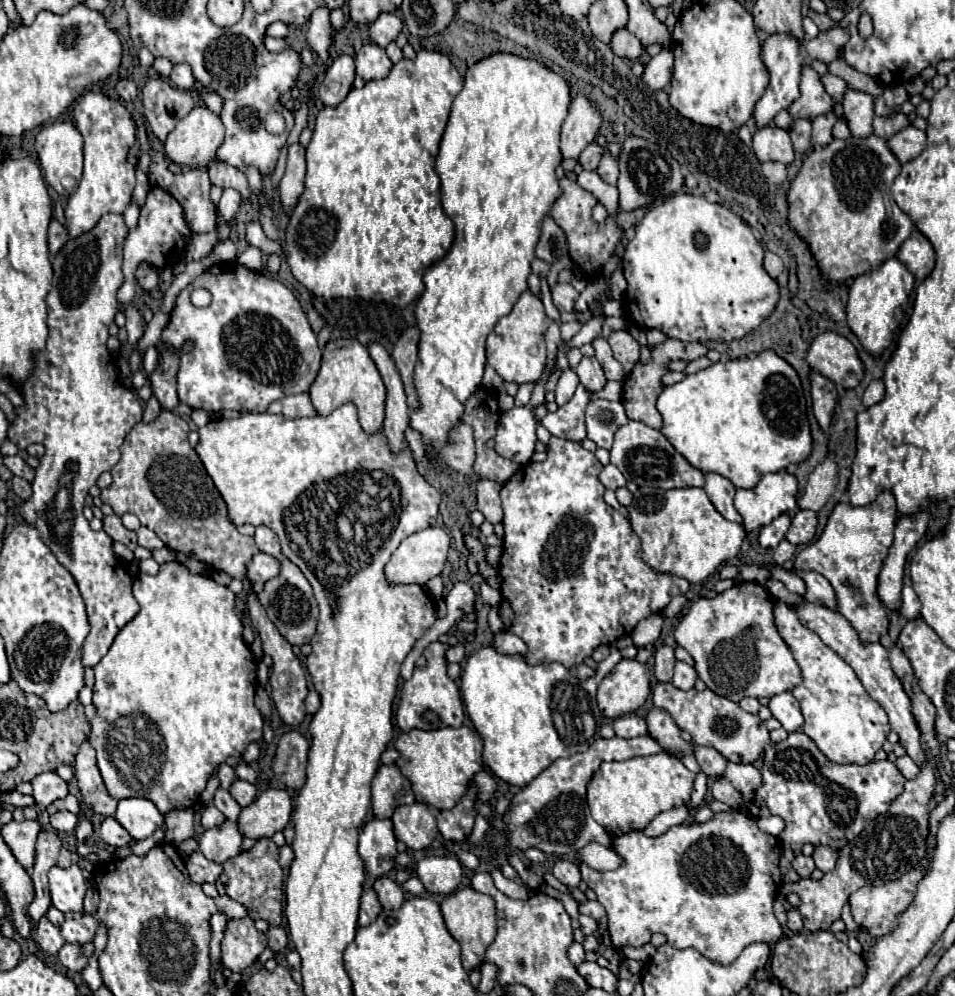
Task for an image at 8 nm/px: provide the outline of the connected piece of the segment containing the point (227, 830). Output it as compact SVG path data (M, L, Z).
M225 820L221 824L221 828L211 828L201 834L197 852L201 852L211 862L223 864L227 858L233 858L235 854L239 854L241 840L243 840L243 836L235 828L235 824Z

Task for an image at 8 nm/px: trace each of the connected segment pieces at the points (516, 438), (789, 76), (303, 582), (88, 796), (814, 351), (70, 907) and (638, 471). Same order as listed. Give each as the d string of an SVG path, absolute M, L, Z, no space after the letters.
M527 406L511 408L501 414L495 436L495 452L519 466L527 464L535 452L535 418Z
M789 34L769 36L761 48L761 60L769 72L769 84L767 84L763 96L759 98L759 102L755 104L755 112L753 112L753 118L759 128L771 124L775 114L783 108L789 108L791 102L799 96L799 78L801 78L801 64L803 64L799 42L795 38L791 38Z
M281 560L281 572L279 576L271 578L263 592L257 594L261 606L265 608L269 620L277 626L277 630L281 632L281 636L291 644L291 646L301 646L307 644L311 640L311 636L315 634L315 626L317 626L317 602L313 598L313 590L311 584L307 582L307 578L303 576L303 572L291 562L291 560Z
M89 742L81 744L73 770L75 770L75 778L79 782L79 788L81 788L83 802L101 816L113 816L117 800L113 800L103 786L103 778L99 774L97 762L95 762L95 750L89 746Z
M823 332L807 350L807 364L843 388L855 388L863 378L863 362L855 346L837 332Z
M77 864L63 870L59 866L53 866L49 870L49 890L51 890L51 902L57 910L63 914L67 912L83 912L83 898L89 882L85 872Z
M629 420L627 424L619 426L615 432L615 442L611 448L611 464L621 470L627 480L635 482L637 486L649 486L649 488L703 488L705 476L703 472L695 470L675 448L669 444L669 440L655 428L649 428L643 422Z

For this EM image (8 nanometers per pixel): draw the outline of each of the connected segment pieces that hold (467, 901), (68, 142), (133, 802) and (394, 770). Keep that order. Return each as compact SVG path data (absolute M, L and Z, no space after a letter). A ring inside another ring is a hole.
M459 888L457 892L449 894L441 902L441 912L445 918L445 926L451 932L451 936L461 944L461 958L463 958L463 968L467 972L477 970L483 962L483 954L487 946L495 940L495 902L491 896L479 894L473 888Z
M55 122L43 128L45 130L41 130L35 138L35 150L37 150L37 158L41 164L45 182L59 196L69 196L75 192L83 170L83 138L71 122Z
M147 798L119 800L115 820L131 834L135 842L149 838L157 828L163 828L165 824L165 818L157 806Z
M381 766L373 778L373 814L375 818L391 818L393 810L415 802L411 784L401 776L397 766Z

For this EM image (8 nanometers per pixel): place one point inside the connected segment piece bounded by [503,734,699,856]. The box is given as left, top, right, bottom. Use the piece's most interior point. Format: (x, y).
(550, 813)

